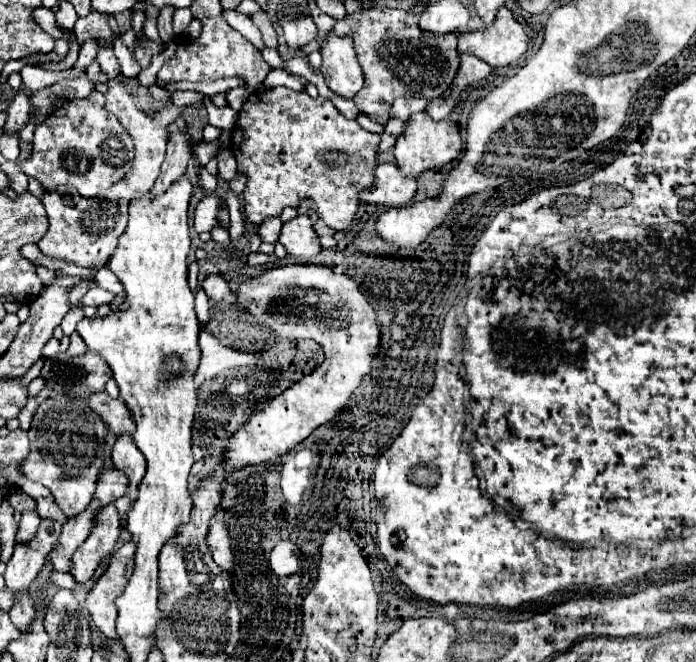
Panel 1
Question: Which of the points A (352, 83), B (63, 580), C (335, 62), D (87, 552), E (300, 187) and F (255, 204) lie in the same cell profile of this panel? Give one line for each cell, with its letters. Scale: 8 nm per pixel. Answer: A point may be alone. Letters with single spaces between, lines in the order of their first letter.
A C
B
D
E F

